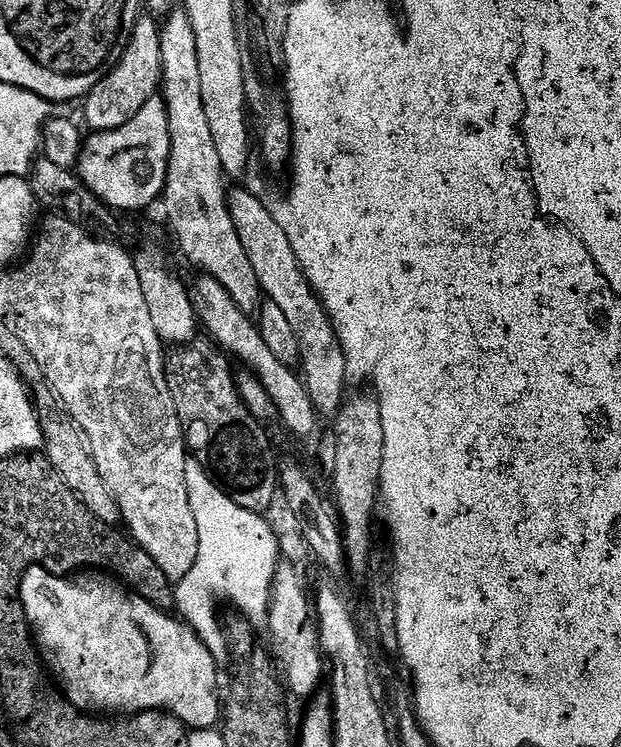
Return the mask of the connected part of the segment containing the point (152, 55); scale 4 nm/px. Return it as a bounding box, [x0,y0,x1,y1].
[83,16,164,132]

